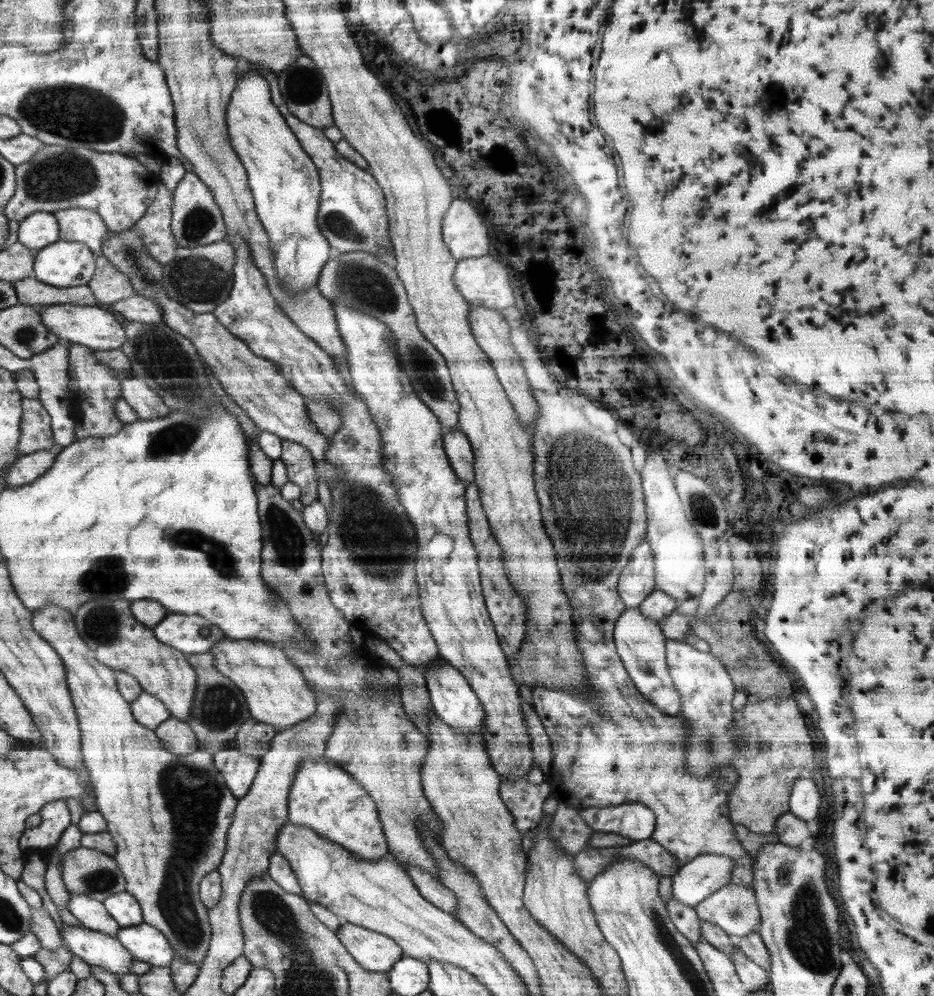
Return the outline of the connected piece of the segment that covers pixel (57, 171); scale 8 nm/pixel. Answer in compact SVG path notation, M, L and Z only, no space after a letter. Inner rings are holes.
M76 142L62 146L44 146L32 156L36 160L15 166L18 187L3 208L10 220L22 222L36 212L57 214L69 208L88 208L99 213L110 230L120 232L143 218L158 192L161 179L157 174L149 172L139 159L118 152L96 152Z

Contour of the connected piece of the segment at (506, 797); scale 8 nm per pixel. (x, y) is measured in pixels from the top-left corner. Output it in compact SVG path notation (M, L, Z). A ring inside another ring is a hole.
M501 777L499 794L507 810L514 816L514 825L522 833L536 827L542 819L543 807L550 800L547 780L539 785L529 781L508 781Z

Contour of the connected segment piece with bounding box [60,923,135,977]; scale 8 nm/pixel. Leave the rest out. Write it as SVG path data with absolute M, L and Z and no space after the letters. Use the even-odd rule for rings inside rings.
M62 924L62 944L89 965L102 966L119 977L132 974L135 958L116 937L84 926Z

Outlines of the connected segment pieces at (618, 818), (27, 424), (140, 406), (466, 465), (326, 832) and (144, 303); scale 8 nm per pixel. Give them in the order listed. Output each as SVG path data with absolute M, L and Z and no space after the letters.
M625 803L607 808L588 808L581 818L595 831L616 833L632 841L650 839L655 829L655 815L641 803Z
M37 399L23 401L23 420L20 422L19 456L50 449L55 437L51 428L51 415Z
M132 375L122 382L122 397L138 415L138 418L152 420L169 414L170 409L161 400L161 396L148 387L140 377Z
M459 428L445 431L443 445L450 466L458 479L468 483L475 482L472 445Z
M325 756L319 760L313 760L309 757L301 764L290 788L288 800L289 822L296 827L310 829L318 836L322 836L334 844L344 846L344 850L348 850L350 854L354 854L356 858L362 858L362 860L378 860L378 858L388 855L387 840L372 798L368 796L368 792L360 784L356 783L356 780L353 780L351 775L336 767L334 763L330 763Z
M138 295L113 303L110 305L109 311L124 315L126 323L135 321L145 324L159 324L163 322L162 316L164 316L158 302Z

